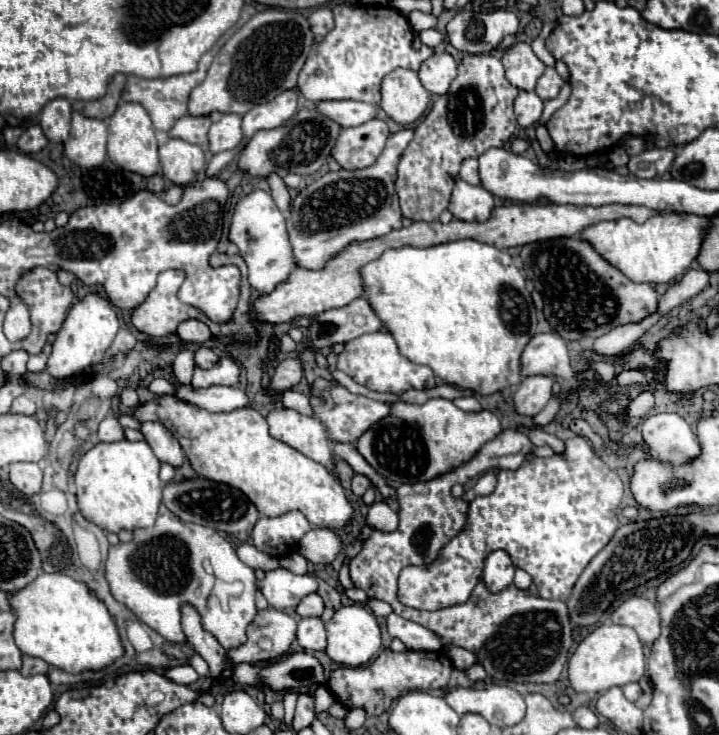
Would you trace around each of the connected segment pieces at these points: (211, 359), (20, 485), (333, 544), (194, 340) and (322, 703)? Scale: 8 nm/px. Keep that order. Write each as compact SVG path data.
M199 348L195 352L195 364L201 368L211 368L217 360L219 360L219 356L211 348Z
M15 462L9 466L9 480L19 492L23 492L25 496L33 496L41 490L43 470L33 462Z
M313 528L299 542L299 552L313 564L329 564L341 550L343 540L329 528Z
M189 318L189 320L181 322L177 326L175 334L185 344L203 344L203 342L209 342L213 338L209 326L201 320L195 320L195 318Z
M318 686L314 696L315 713L326 711L335 701L335 696L325 686Z

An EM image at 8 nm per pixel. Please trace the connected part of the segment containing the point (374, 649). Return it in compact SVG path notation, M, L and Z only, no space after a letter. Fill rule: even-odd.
M343 606L327 622L327 656L343 666L363 666L367 664L381 648L381 632L375 622L375 616L365 606Z

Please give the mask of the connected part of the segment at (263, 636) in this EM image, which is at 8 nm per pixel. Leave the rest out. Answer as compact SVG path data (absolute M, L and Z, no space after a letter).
M275 608L259 610L247 626L247 642L235 650L229 650L229 660L239 664L279 658L289 652L295 632L297 622L289 614Z

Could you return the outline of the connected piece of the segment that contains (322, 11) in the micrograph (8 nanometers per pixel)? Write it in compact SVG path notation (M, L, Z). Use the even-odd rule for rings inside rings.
M319 6L309 14L309 24L315 34L315 40L321 40L333 28L333 14L327 6Z

